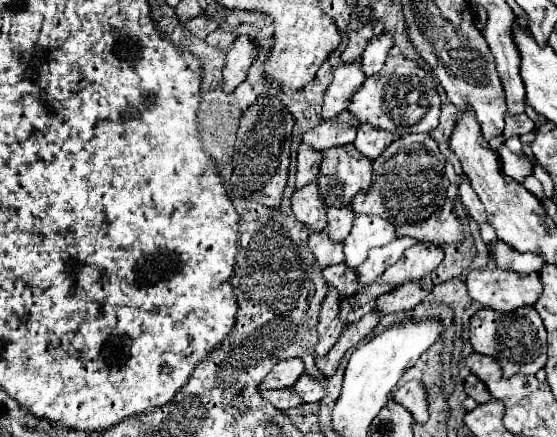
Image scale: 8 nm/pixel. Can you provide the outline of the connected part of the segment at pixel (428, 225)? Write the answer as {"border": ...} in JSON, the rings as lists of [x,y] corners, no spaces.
{"border":[[[447,203],[437,215],[431,215],[425,223],[397,227],[397,237],[401,235],[409,235],[419,243],[433,243],[437,247],[449,243],[461,243],[461,239],[465,239],[463,225],[459,223],[451,203]]]}

